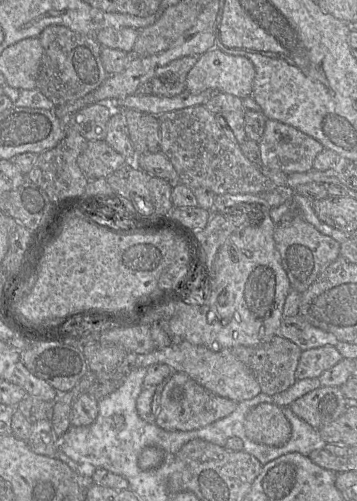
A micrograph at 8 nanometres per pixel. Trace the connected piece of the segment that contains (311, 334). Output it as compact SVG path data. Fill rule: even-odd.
M299 315L284 317L277 335L292 341L302 351L339 343L333 334L314 327Z

